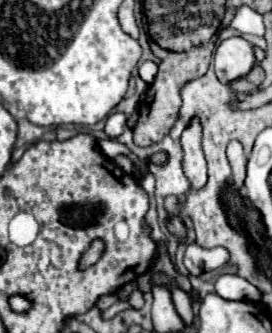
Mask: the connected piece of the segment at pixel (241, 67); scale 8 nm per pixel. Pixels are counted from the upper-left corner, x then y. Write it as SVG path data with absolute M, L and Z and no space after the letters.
M240 36L222 40L214 52L216 76L220 82L230 84L232 80L248 74L254 66L256 58L252 52L252 44Z

